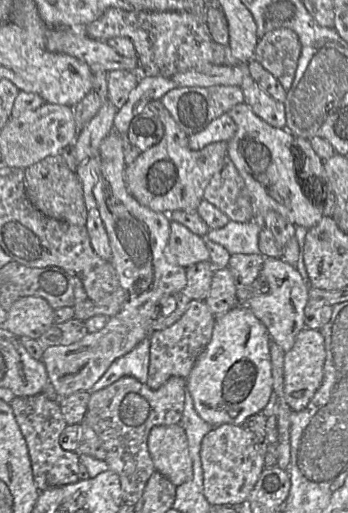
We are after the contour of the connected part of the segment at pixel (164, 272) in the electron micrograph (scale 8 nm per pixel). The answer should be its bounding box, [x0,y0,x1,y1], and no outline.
[41,130,186,400]

